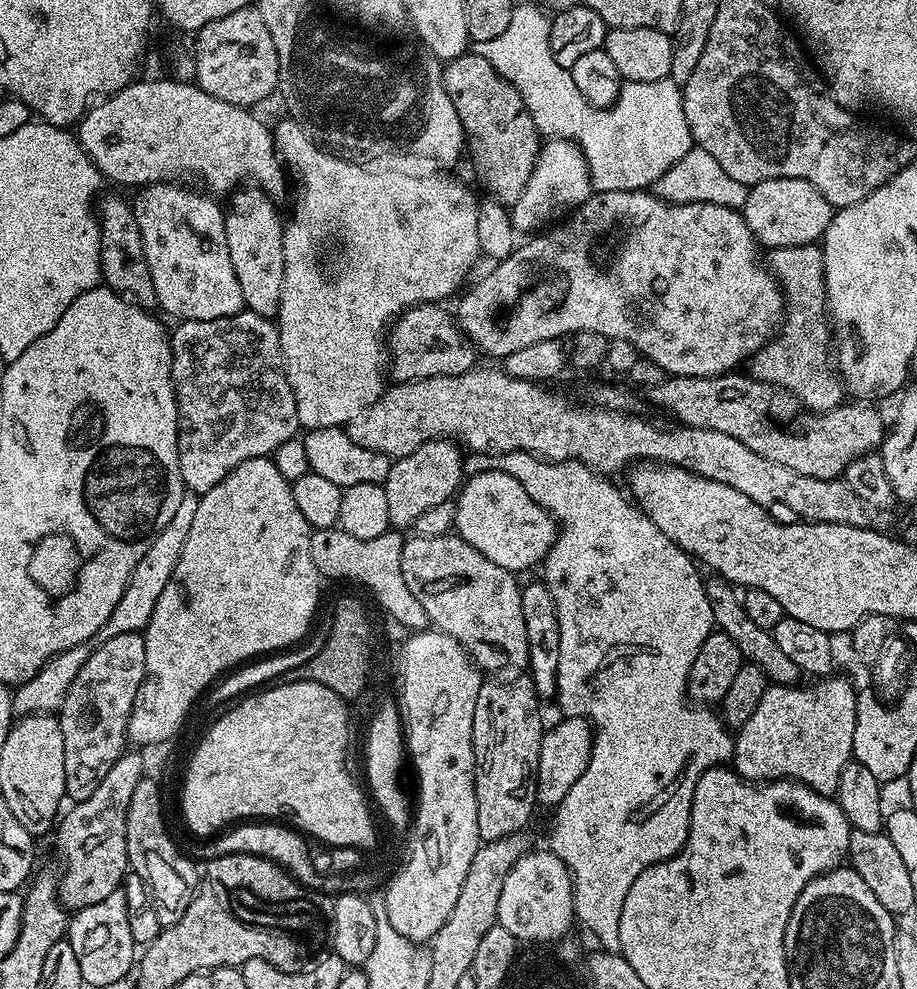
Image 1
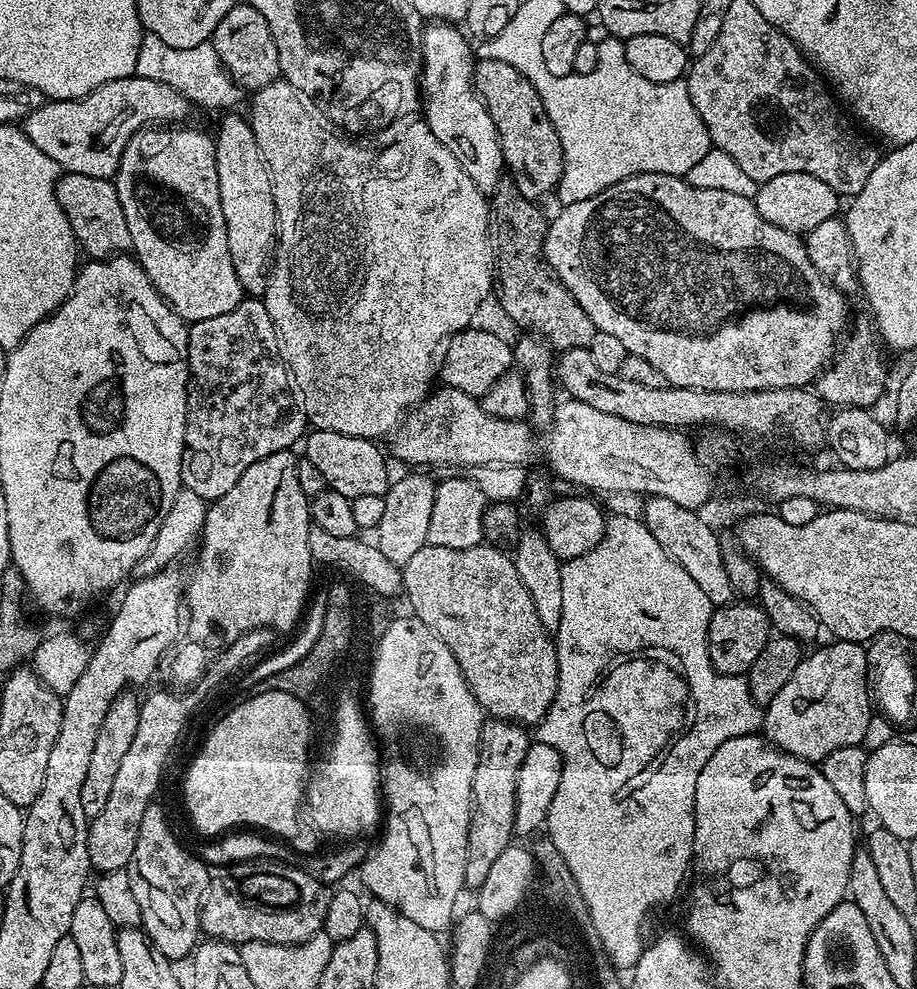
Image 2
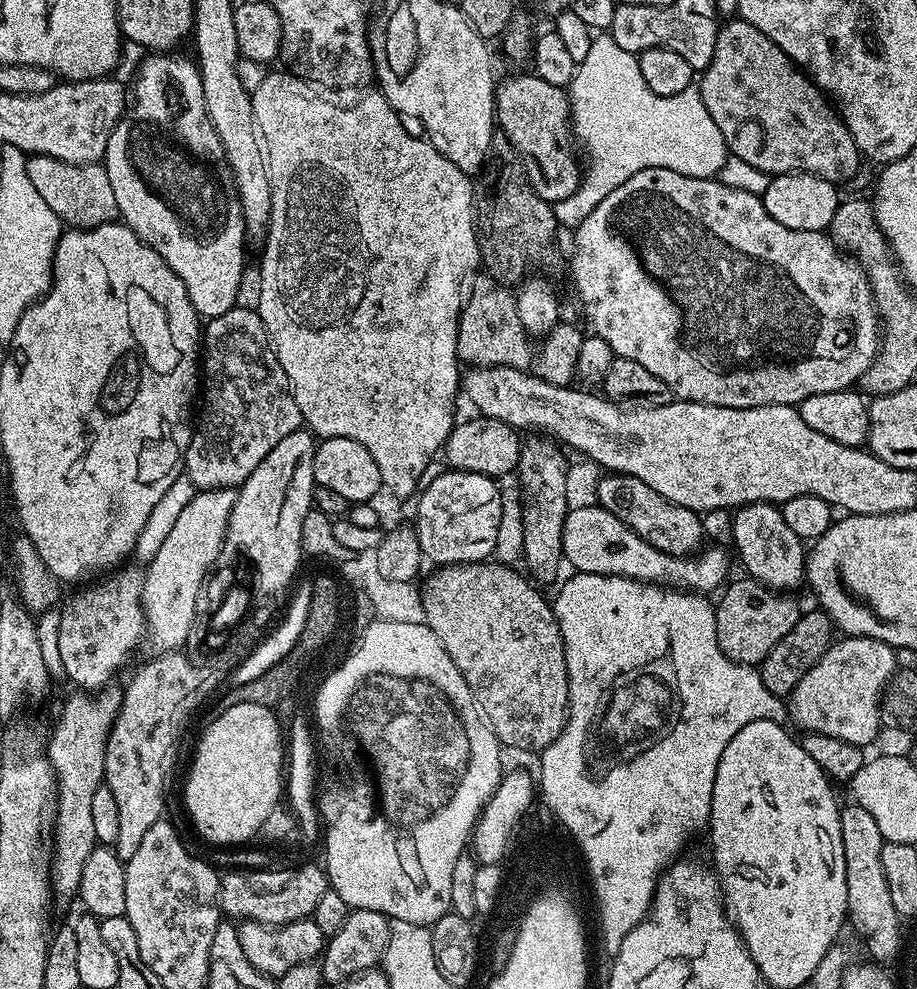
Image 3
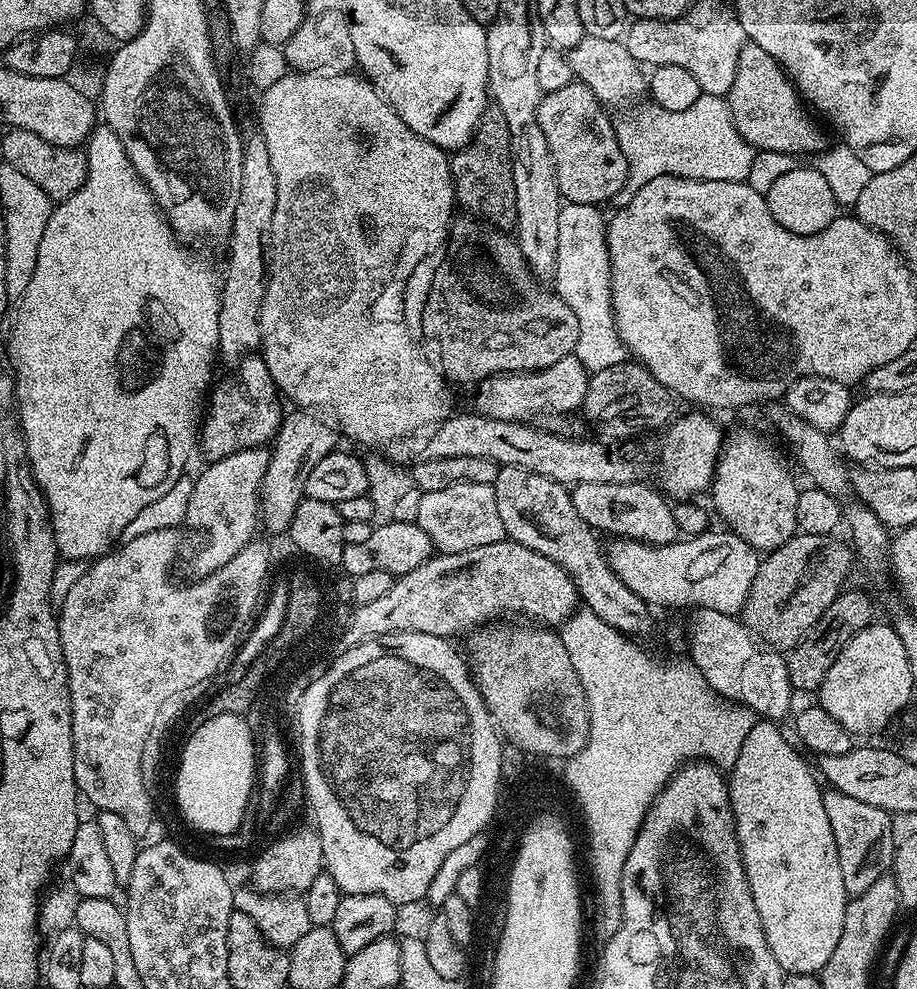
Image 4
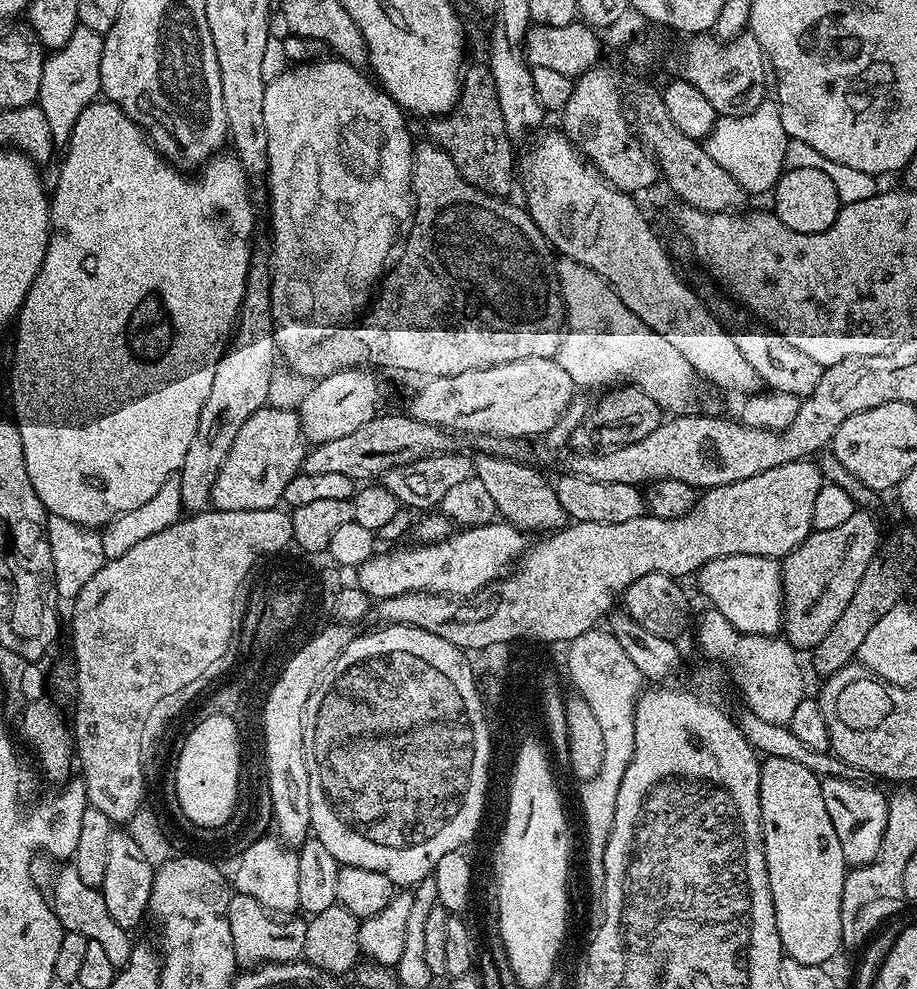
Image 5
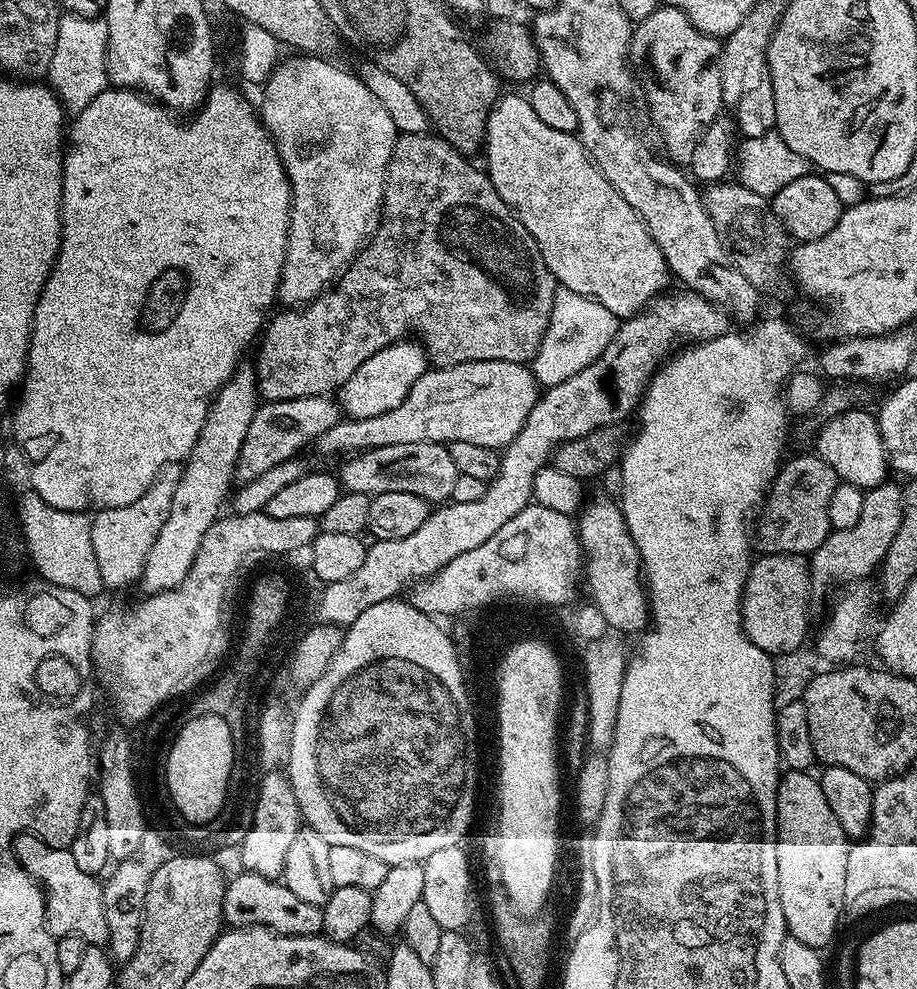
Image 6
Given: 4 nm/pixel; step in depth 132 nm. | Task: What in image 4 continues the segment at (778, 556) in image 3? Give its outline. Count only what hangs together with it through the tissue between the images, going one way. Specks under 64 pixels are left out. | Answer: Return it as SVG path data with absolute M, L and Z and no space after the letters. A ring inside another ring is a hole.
M740 428L732 437L727 437L723 445L720 459L716 464L716 474L712 477L710 493L712 492L712 504L715 515L720 515L725 520L727 527L735 536L741 536L755 548L760 554L767 554L778 550L786 542L790 542L792 536L797 535L796 507L801 489L796 488L796 480L788 469L786 461L780 457L780 452L764 436L751 432L748 428Z

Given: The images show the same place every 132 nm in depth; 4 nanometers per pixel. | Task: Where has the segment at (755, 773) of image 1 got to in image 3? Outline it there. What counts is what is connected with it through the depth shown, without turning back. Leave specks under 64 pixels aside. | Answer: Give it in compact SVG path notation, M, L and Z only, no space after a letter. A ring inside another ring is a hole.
M844 636L837 639L828 647L826 654L822 654L822 658L818 658L818 662L810 666L810 670L802 674L802 682L798 682L798 686L792 691L787 701L791 723L804 728L805 733L817 732L830 738L842 738L842 742L868 746L882 729L880 702L884 698L885 688L898 671L896 656L894 649L881 640L865 636Z

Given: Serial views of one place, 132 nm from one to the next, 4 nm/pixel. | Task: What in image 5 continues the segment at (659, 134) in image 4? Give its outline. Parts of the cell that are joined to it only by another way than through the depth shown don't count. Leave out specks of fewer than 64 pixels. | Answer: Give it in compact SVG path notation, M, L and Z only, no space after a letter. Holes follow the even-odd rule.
M765 99L760 104L758 110L752 111L746 116L720 116L716 124L712 128L712 133L708 135L706 147L710 158L714 158L714 162L718 162L718 166L722 166L722 170L726 170L726 174L730 174L730 178L734 178L749 194L769 193L776 185L777 181L784 172L784 160L786 146L789 138L785 133L785 127L782 126L780 105L775 99Z

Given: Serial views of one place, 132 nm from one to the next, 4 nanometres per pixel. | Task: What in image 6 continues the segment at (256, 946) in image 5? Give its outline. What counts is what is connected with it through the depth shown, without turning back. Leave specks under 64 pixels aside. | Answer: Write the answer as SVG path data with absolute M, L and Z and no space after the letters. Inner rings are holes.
M237 871L237 876L227 881L224 890L224 924L233 928L268 928L283 936L319 936L324 931L324 910L321 905L314 902L306 902L297 898L288 887L280 880L271 880L262 874L253 872Z

